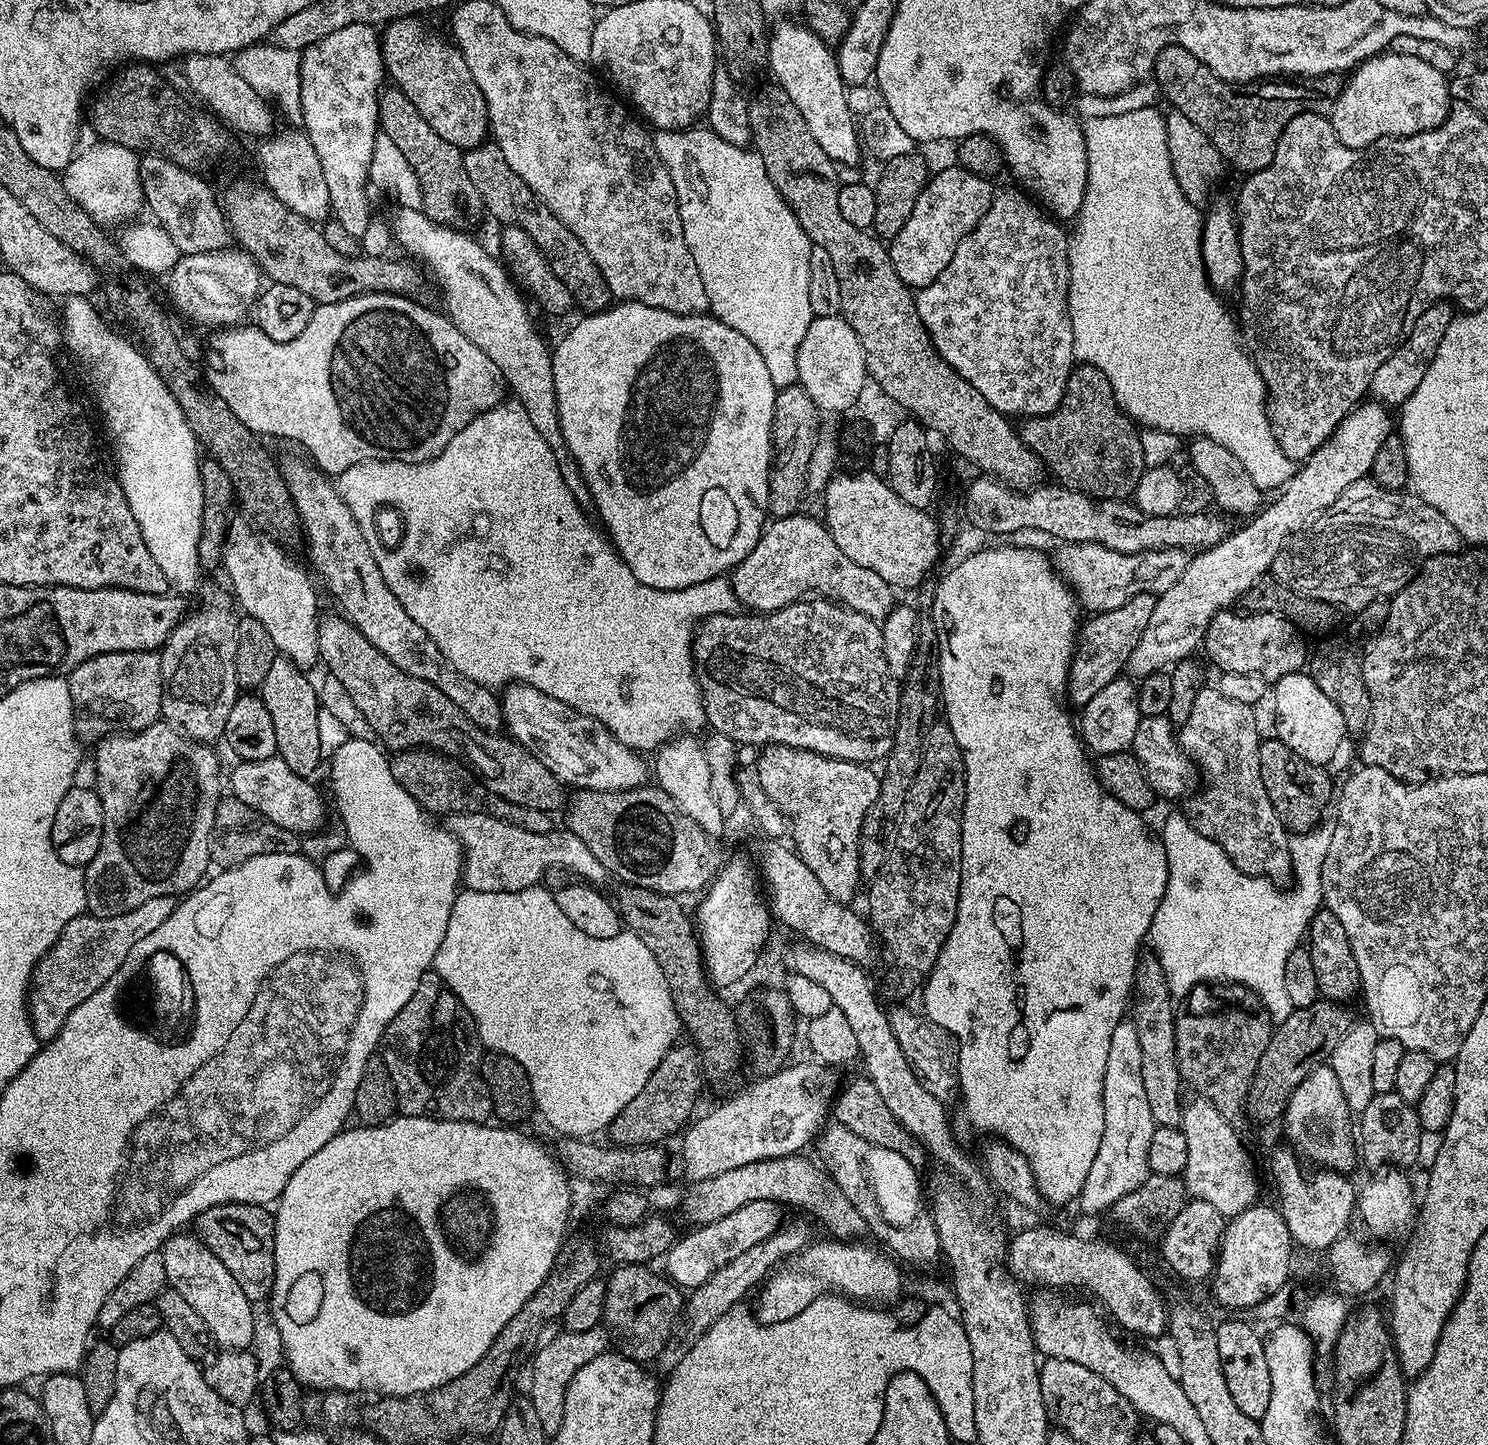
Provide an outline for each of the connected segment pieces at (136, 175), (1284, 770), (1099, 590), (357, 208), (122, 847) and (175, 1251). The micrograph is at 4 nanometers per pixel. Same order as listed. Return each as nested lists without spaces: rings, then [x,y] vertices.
[[[94,142],[84,153],[73,155],[62,172],[64,188],[73,203],[95,218],[116,216],[124,208],[124,196],[143,197],[144,186],[140,174],[141,157],[126,145]]]
[[[1278,738],[1265,739],[1260,746],[1262,782],[1270,794],[1270,802],[1289,833],[1311,832],[1321,823],[1324,811],[1329,811],[1334,800],[1334,784],[1328,777],[1328,768],[1323,764],[1306,762],[1302,754],[1294,754]]]
[[[1073,540],[1060,546],[1054,555],[1054,567],[1065,584],[1076,593],[1079,607],[1089,608],[1087,611],[1092,614],[1122,606],[1136,595],[1136,579],[1148,580],[1152,576],[1153,557],[1148,554],[1110,550],[1105,544],[1095,544],[1092,540]]]
[[[355,23],[319,39],[300,54],[300,126],[318,156],[331,215],[353,238],[368,228],[365,188],[379,129],[379,94],[386,80],[379,37],[373,25]]]
[[[157,722],[146,730],[131,734],[117,734],[101,740],[95,745],[96,752],[96,784],[95,789],[102,802],[102,842],[98,846],[98,854],[83,869],[86,898],[88,899],[87,911],[98,918],[114,918],[150,902],[152,898],[163,896],[183,897],[193,891],[205,879],[204,871],[210,868],[209,840],[215,820],[216,808],[220,801],[220,760],[212,753],[213,749],[207,744],[198,744],[194,740],[176,731],[167,722]]]
[[[195,1235],[171,1236],[162,1249],[166,1278],[171,1291],[182,1294],[190,1306],[206,1322],[213,1341],[224,1350],[248,1350],[256,1336],[256,1316],[252,1313],[253,1301],[246,1298],[242,1286],[234,1282],[234,1274],[214,1258],[214,1254]]]

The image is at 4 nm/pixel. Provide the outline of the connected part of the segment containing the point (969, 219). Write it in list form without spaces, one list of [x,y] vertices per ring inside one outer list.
[[[959,166],[951,167],[942,169],[937,176],[935,173],[924,185],[918,202],[914,202],[914,211],[906,218],[906,226],[887,245],[894,270],[898,270],[898,278],[902,278],[907,288],[919,290],[936,280],[950,266],[954,250],[982,222],[992,205],[994,187],[989,177]]]

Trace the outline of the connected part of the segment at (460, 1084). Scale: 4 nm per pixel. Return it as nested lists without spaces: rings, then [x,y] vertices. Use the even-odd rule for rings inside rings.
[[[435,970],[425,972],[418,982],[418,988],[410,994],[410,1000],[384,1027],[384,1039],[380,1041],[378,1052],[384,1058],[386,1070],[390,1070],[399,1115],[435,1116],[437,1120],[476,1122],[481,1119],[480,1112],[492,1112],[492,1099],[480,1073],[482,1045],[480,1036],[476,1033],[476,1023]]]

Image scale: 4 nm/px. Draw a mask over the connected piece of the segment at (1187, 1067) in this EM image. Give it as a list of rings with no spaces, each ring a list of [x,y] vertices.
[[[1197,984],[1183,997],[1175,1013],[1177,1064],[1181,1077],[1192,1084],[1204,1084],[1203,1095],[1217,1108],[1245,1107],[1248,1088],[1254,1082],[1258,1062],[1272,1041],[1274,1021],[1249,988],[1240,984]]]

